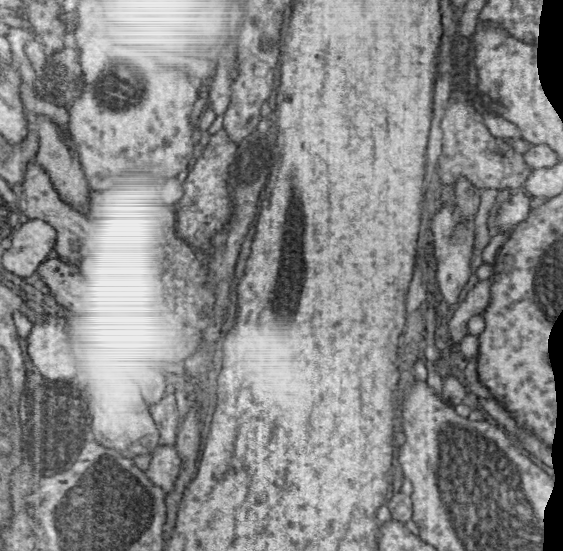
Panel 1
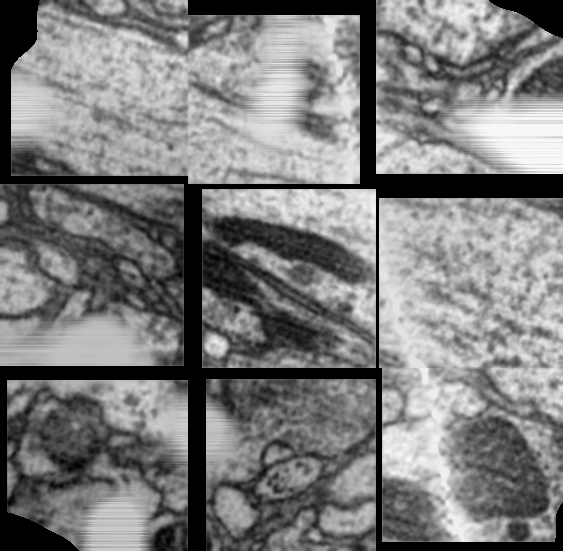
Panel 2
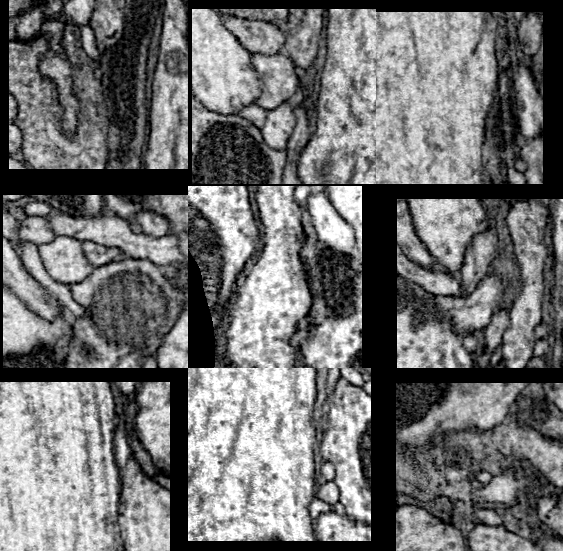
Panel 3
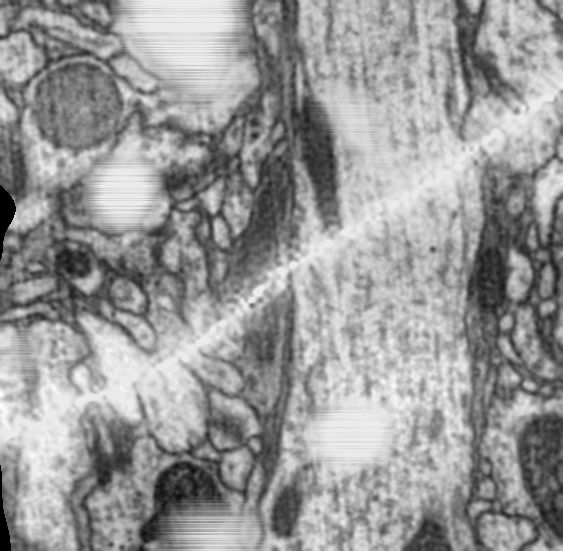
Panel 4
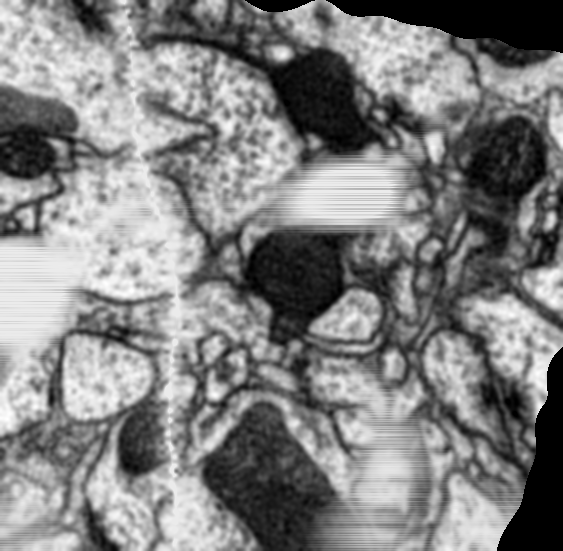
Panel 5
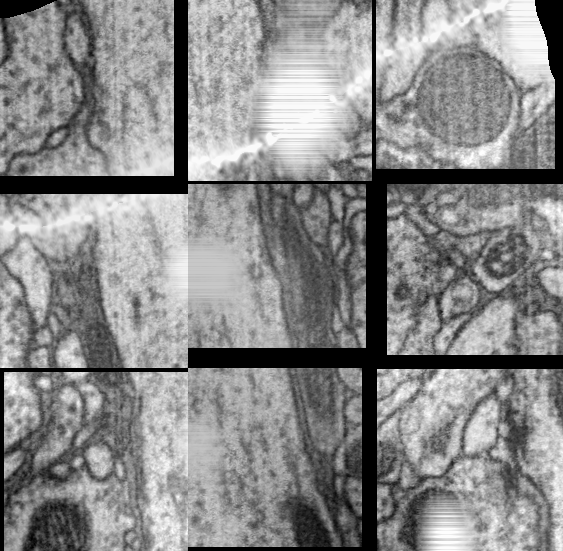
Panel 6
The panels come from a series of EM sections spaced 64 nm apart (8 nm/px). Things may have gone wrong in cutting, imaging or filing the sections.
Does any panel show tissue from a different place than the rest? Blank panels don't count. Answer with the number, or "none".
5

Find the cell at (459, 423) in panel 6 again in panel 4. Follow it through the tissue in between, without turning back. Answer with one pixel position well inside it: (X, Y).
(175, 401)

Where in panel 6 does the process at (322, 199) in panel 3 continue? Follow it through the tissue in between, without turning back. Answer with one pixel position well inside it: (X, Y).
(480, 435)

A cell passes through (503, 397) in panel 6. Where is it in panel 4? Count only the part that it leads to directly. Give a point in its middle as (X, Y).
(81, 376)

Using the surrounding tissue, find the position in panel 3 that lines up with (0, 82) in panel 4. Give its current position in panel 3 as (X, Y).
(51, 286)

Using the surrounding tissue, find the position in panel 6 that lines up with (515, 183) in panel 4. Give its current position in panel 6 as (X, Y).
(63, 263)

